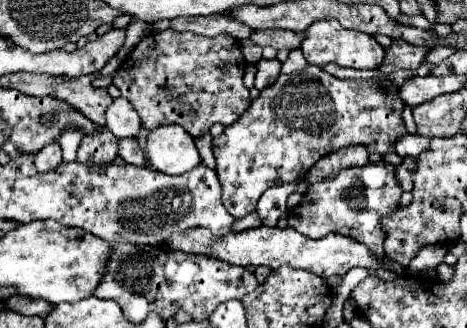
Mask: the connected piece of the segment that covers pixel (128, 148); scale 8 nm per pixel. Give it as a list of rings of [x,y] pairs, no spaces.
[[[120,139],[120,157],[130,163],[130,165],[138,165],[138,167],[146,167],[146,159],[144,159],[144,151],[138,145],[136,139]]]

